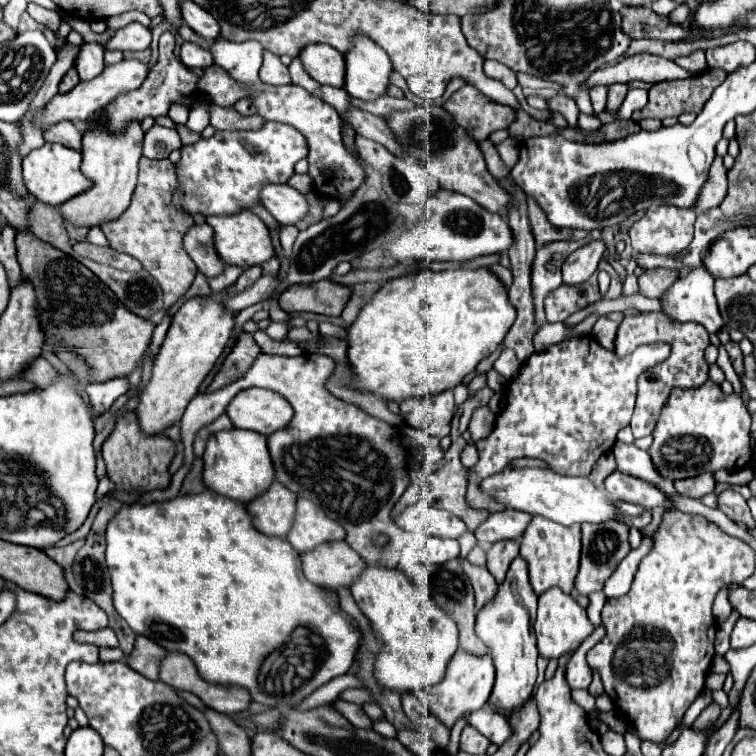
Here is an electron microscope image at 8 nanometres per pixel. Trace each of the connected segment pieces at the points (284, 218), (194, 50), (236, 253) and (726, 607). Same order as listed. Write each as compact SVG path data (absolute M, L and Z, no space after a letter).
M263 184L261 188L261 204L279 220L279 224L295 224L307 212L309 204L301 192L291 188L289 184Z
M185 42L183 48L181 48L181 56L179 56L181 64L187 66L187 68L209 68L213 64L213 56L209 50L203 50L199 48L197 44L191 44L191 42Z
M237 212L235 216L207 216L207 224L213 228L213 244L215 244L215 252L217 256L231 266L239 266L239 268L249 268L249 266L257 266L267 262L271 256L275 256L271 238L269 238L269 230L267 226L261 222L261 218L257 218L253 212Z
M723 586L719 592L717 592L717 598L715 598L715 604L713 604L713 616L715 620L721 624L729 618L729 614L733 612L731 608L731 602L729 602L729 586Z

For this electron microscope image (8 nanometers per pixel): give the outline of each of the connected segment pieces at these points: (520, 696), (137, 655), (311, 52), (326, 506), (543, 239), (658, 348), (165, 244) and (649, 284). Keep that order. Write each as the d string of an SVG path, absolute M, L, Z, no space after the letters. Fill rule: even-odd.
M518 555L511 562L507 578L499 586L495 600L491 600L487 608L483 608L477 614L477 624L475 624L475 632L491 650L491 658L497 668L493 694L489 698L489 710L503 714L505 718L509 718L507 714L525 706L525 702L533 696L533 690L537 684L539 654L537 654L537 640L533 632L535 610L537 610L537 596L529 584L527 562L523 562Z
M137 636L135 638L135 648L133 652L127 656L127 664L143 674L145 678L157 680L159 678L159 660L167 654L165 648L161 648L159 644L155 644L153 640L145 638L145 636ZM157 662L157 666L155 666Z
M307 44L299 52L299 60L305 72L319 84L341 88L345 82L343 54L327 44Z
M259 354L253 366L239 380L207 394L197 394L183 418L181 418L181 438L185 446L185 466L173 476L173 482L167 490L155 490L143 494L139 504L163 502L179 494L181 482L193 464L193 438L195 432L225 412L227 396L235 396L239 390L259 386L275 390L285 396L293 406L295 414L285 430L277 430L267 438L269 454L275 468L275 480L297 496L309 498L323 512L343 524L347 538L345 542L367 562L387 568L395 568L401 558L401 548L405 546L405 530L401 530L391 520L391 510L409 486L409 468L405 464L403 450L397 440L397 430L369 414L361 408L347 404L327 392L325 380L331 376L335 362L329 356L321 354L301 354L295 358L277 356L277 354ZM383 532L389 536L385 548L375 548L371 536Z
M529 198L529 222L533 228L533 236L537 240L537 244L547 244L551 240L579 240L585 238L587 232L583 230L571 230L571 228L555 228L545 214L541 212L541 208L535 204L533 198Z
M591 334L575 336L559 344L553 344L543 352L535 352L527 362L521 364L517 376L509 380L503 392L505 400L503 400L501 412L495 418L493 432L487 438L475 442L479 450L479 462L471 466L467 474L465 500L469 508L487 510L489 514L505 510L505 506L499 504L491 494L481 492L481 482L493 474L499 474L517 458L539 458L547 462L547 466L557 474L589 476L599 456L603 456L613 448L617 440L617 432L625 428L631 420L633 406L635 406L637 378L649 368L653 368L655 364L661 364L661 360L667 360L669 354L671 354L669 344L655 342L655 344L641 344L639 348L635 348L635 352L619 358L611 350L603 348Z
M141 158L139 184L133 192L131 206L123 212L121 218L103 224L101 228L107 240L111 242L111 248L137 258L143 264L143 268L161 284L165 314L169 314L169 308L189 290L197 274L193 260L187 256L183 248L183 236L185 230L193 226L193 218L175 208L173 204L175 188L179 188L179 180L175 176L175 166L171 164L171 160Z
M657 268L657 270L647 270L645 274L639 276L639 290L647 298L659 298L679 276L679 270L667 270L667 268Z

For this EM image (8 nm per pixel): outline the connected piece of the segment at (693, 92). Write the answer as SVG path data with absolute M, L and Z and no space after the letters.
M710 69L687 80L671 80L659 82L649 88L649 102L639 112L633 112L633 120L639 122L643 118L657 118L663 120L667 116L679 116L683 112L699 114L705 102L709 100L713 91L727 77L722 71Z

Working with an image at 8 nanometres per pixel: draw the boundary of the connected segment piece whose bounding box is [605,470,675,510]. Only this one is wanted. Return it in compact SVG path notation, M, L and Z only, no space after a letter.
M615 470L613 474L609 474L605 478L605 490L609 492L609 496L613 500L621 500L621 502L631 502L637 506L643 506L647 510L653 508L665 508L665 510L673 510L673 502L669 502L669 496L657 488L655 484L647 484L647 480L639 480L635 476L627 476L619 470Z

